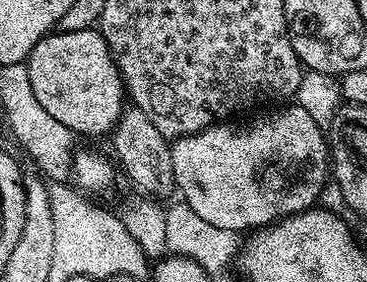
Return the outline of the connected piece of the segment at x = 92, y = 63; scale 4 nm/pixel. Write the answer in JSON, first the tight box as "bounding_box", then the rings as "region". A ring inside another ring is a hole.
{"bounding_box":[26,29,128,134],"region":[[[101,29],[81,30],[80,32],[64,32],[58,30],[41,38],[32,48],[29,58],[26,59],[29,79],[32,84],[32,93],[40,100],[40,105],[55,120],[60,120],[65,128],[81,134],[106,134],[113,131],[118,123],[124,107],[128,102],[128,93],[122,82],[122,74],[118,65],[110,54],[108,44],[104,40]]]}

